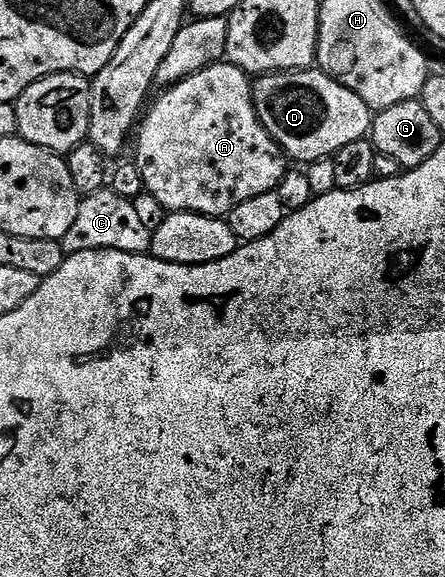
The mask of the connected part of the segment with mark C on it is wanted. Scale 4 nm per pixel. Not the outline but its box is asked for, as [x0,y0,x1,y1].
[62,190,153,256]

